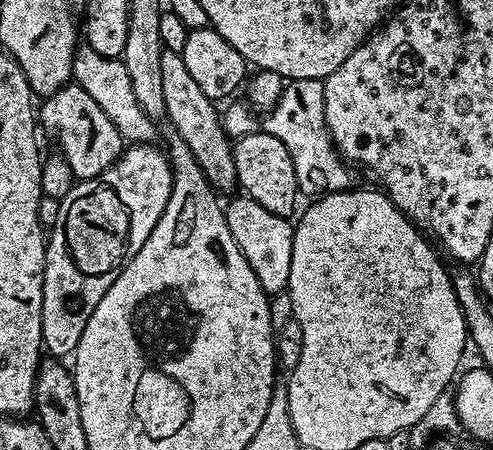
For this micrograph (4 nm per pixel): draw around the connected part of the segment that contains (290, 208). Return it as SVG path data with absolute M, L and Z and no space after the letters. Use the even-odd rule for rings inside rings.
M263 129L251 131L249 135L239 136L233 142L232 156L236 182L247 198L258 201L262 209L267 209L269 213L278 213L278 217L283 219L297 214L296 199L301 198L298 177L294 173L294 161L290 161L290 152L286 145L282 145L282 141L278 141L278 137L266 133Z

